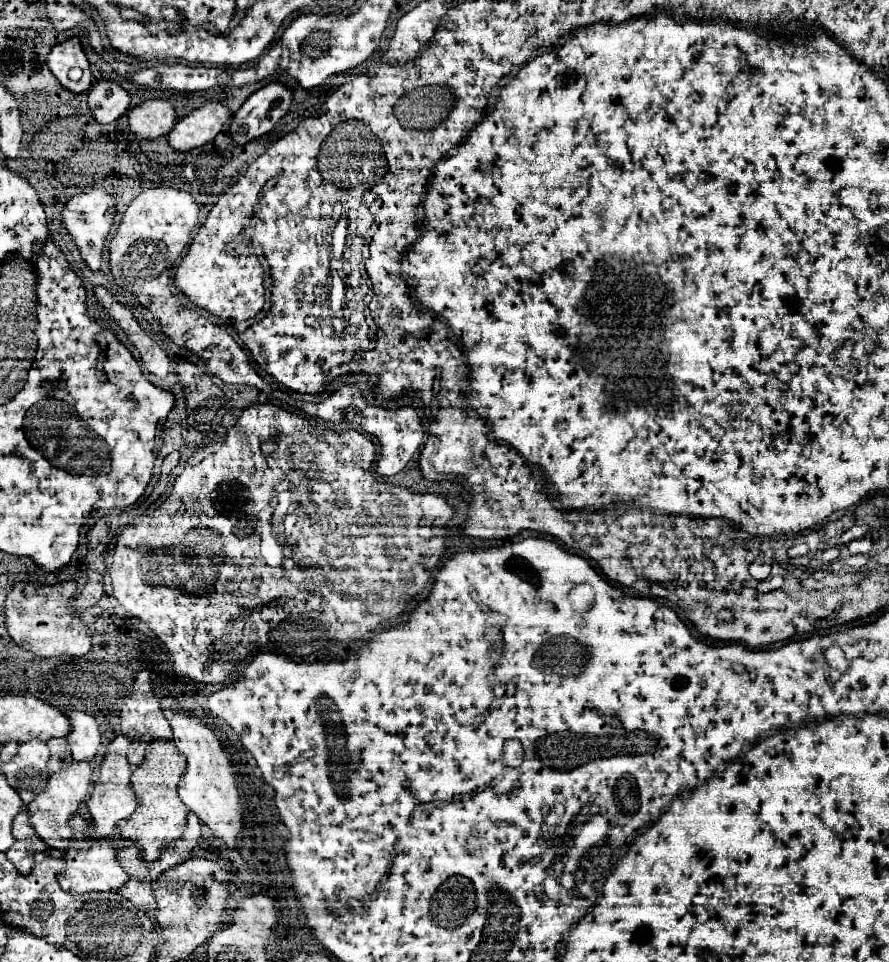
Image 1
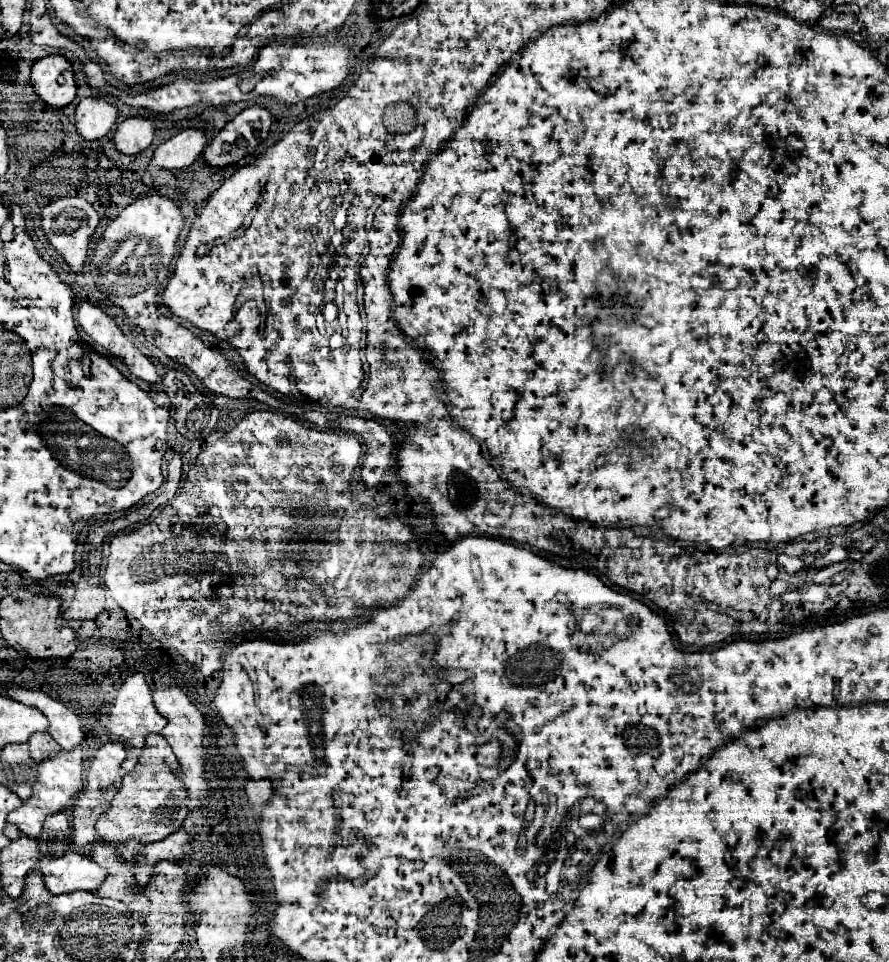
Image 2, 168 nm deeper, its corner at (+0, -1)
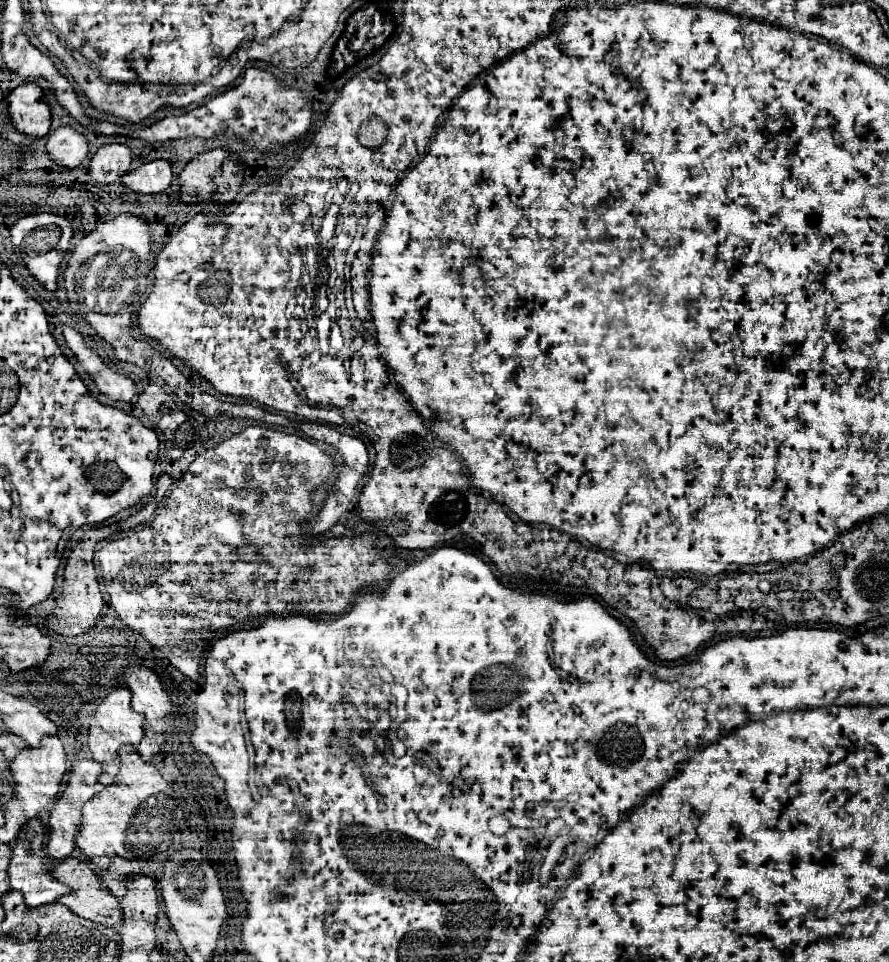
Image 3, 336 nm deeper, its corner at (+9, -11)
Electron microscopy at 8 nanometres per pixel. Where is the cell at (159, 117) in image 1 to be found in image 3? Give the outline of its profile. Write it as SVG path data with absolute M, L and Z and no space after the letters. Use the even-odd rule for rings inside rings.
M109 144L97 150L87 172L97 184L113 184L131 170L131 150L123 144Z

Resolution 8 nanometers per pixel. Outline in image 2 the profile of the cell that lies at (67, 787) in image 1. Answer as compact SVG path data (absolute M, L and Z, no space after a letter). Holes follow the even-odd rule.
M76 748L72 752L58 752L56 756L52 756L46 762L38 764L38 784L34 788L34 796L24 800L24 804L8 814L8 822L16 824L26 836L30 838L38 838L38 834L42 832L44 820L52 814L58 814L62 810L66 810L72 800L80 794L80 788L84 788L84 780L82 780L82 750Z

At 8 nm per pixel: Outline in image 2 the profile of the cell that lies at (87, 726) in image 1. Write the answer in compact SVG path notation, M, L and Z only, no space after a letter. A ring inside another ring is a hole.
M8 688L6 694L22 704L38 708L46 718L50 720L50 736L62 746L62 750L74 750L82 744L84 732L80 716L68 710L62 702L50 698L44 692L32 692L32 690L20 690L20 688Z

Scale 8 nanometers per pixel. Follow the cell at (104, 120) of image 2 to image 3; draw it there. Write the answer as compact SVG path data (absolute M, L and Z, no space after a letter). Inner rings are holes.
M59 126L47 136L47 152L51 160L61 168L77 168L89 152L87 138L75 132L71 126Z

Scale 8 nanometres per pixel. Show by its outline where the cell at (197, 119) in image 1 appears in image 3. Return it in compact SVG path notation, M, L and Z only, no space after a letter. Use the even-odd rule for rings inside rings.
M153 160L147 164L141 164L133 172L127 172L121 178L121 184L127 186L131 192L139 194L161 194L171 184L171 162L165 160Z

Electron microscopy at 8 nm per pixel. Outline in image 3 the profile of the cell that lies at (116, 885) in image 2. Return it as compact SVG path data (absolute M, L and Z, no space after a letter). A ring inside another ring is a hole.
M67 858L61 864L57 864L57 866L51 868L51 876L71 888L71 894L65 894L57 902L69 906L77 916L87 918L87 920L97 922L97 924L103 924L103 926L115 926L115 924L121 924L123 922L123 914L121 914L119 900L111 892L107 892L105 888L99 886L97 876L91 872L91 868L89 868L87 862L79 862L75 858Z

